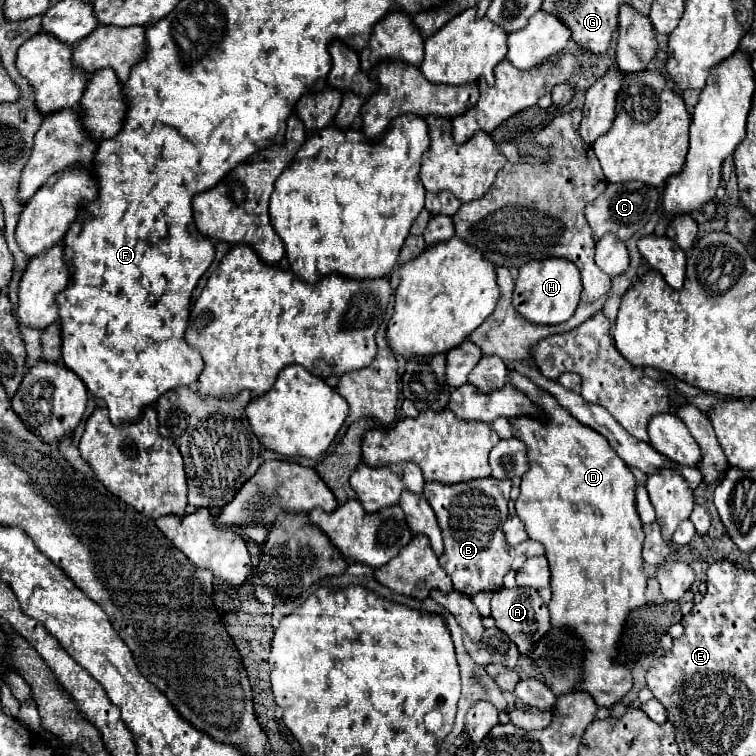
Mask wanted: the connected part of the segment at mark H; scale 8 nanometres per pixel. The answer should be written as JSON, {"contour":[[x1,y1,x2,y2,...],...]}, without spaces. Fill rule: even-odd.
{"contour":[[550,258,550,260,534,260,520,268,520,274,516,278,512,304,520,316,524,316,528,322,534,324,560,324,566,322,578,302,582,292,582,280,578,268,570,260,562,258]]}

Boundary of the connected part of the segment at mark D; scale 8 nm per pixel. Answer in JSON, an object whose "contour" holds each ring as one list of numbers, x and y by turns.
{"contour":[[510,370,510,382,520,388,530,400,546,412,546,420,530,420,526,416,512,418,516,436,528,446,530,470,522,476,520,496,516,500,516,514,526,524,528,538,538,540,546,548,546,558,550,562,550,588,552,600,548,604,552,626,572,628,580,640,584,640,584,680,580,680,580,690,594,696,600,708,612,708,622,700,632,688,632,674,624,664,614,662,620,648,620,638,628,614,634,608,648,604,646,582,648,576,642,570,642,544,644,532,634,506,634,476,616,456,608,440,594,432,592,428,580,424,570,416,554,396,542,392,526,376]]}

